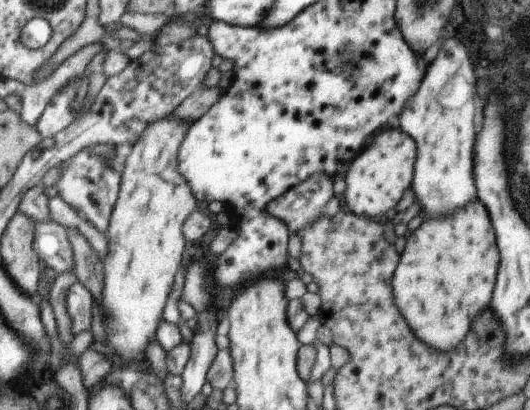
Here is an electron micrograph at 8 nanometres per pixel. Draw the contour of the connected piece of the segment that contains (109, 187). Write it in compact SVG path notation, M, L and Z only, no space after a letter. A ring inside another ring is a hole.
M79 151L62 167L61 177L56 184L59 196L78 208L86 221L101 234L107 236L110 218L120 191L120 174L107 164L102 155Z

